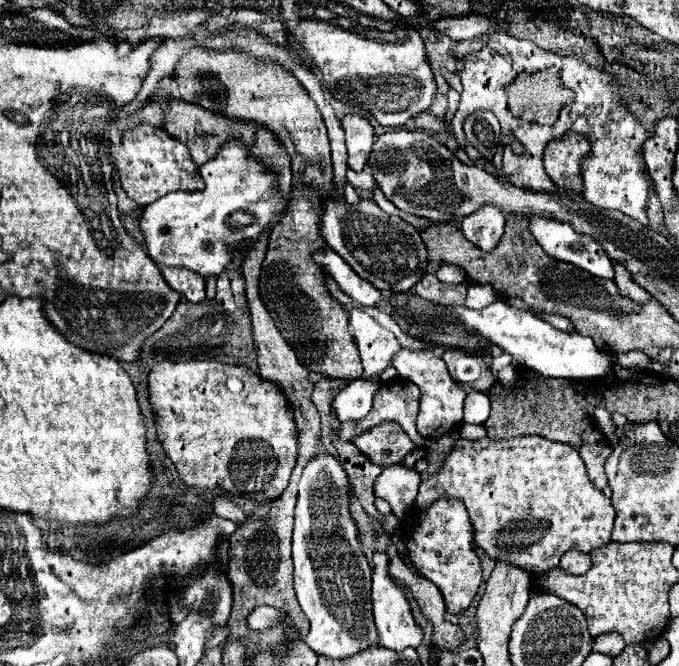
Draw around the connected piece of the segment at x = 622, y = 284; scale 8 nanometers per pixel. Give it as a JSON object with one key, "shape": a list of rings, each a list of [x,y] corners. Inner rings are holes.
{"shape":[[[615,264],[615,284],[619,288],[619,292],[625,296],[625,298],[631,298],[633,302],[639,302],[639,304],[645,304],[651,300],[649,292],[645,292],[637,282],[633,282],[631,274],[625,270],[623,264]]]}

